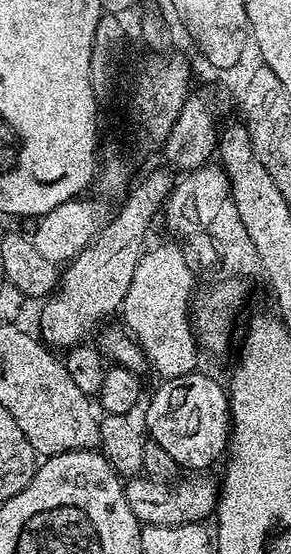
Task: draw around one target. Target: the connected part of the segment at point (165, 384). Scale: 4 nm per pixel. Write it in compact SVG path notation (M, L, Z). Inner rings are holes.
M195 371L168 378L159 385L150 402L149 397L145 402L144 429L149 440L160 443L183 470L206 471L218 456L221 458L227 452L230 444L230 399L223 382L221 385L216 378Z

